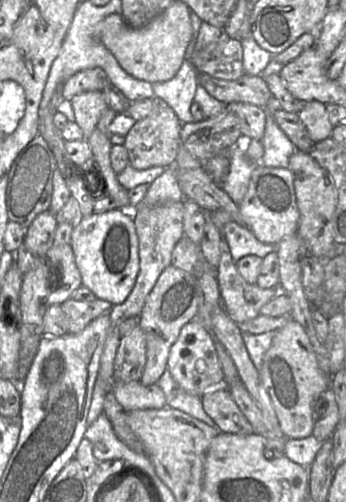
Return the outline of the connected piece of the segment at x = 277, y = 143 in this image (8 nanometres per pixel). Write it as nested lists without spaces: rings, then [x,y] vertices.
[[[272,96],[265,107],[267,118],[265,133],[261,139],[264,148],[261,164],[267,167],[288,168],[289,159],[296,148],[274,120],[274,113],[279,109],[281,108],[277,100]]]

